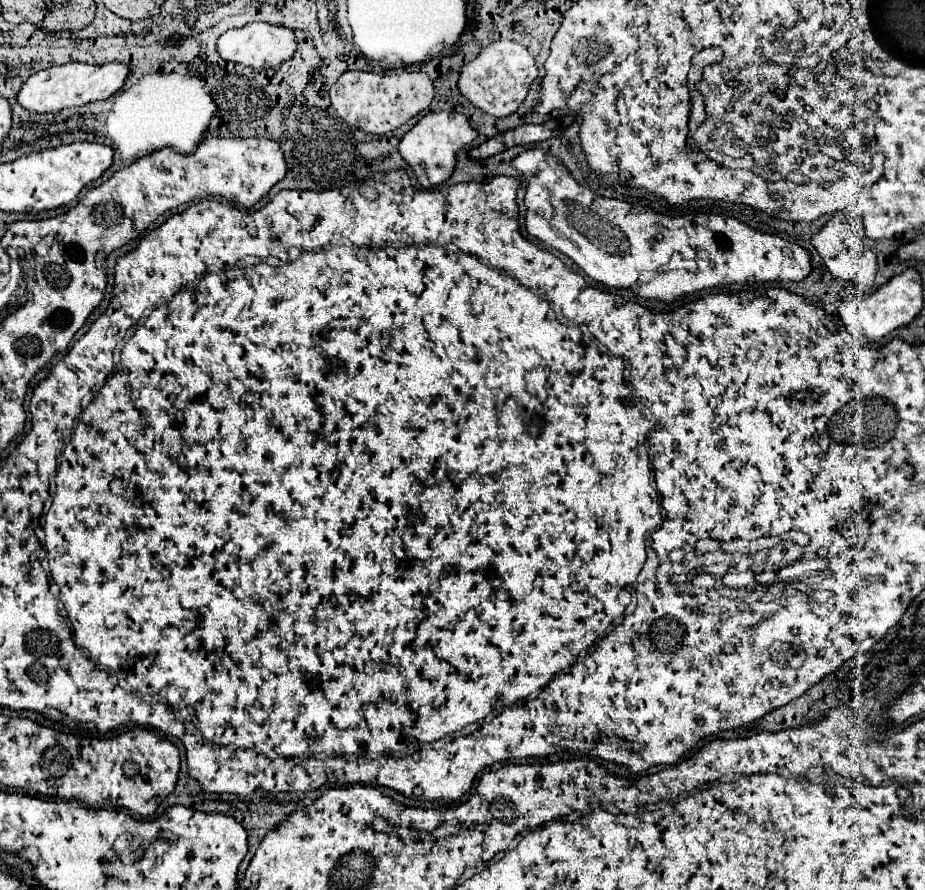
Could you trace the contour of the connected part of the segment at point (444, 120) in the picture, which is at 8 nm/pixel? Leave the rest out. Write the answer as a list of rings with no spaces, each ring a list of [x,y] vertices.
[[[428,113],[422,117],[398,143],[402,159],[412,167],[418,183],[424,189],[444,183],[454,169],[456,151],[476,139],[476,131],[468,125],[466,117],[460,113]]]

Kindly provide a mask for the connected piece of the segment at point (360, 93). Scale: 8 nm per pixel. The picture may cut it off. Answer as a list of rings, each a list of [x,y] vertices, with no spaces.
[[[346,71],[330,87],[330,101],[336,113],[364,133],[386,135],[402,127],[414,115],[426,111],[434,99],[434,83],[422,71],[398,73],[398,75],[376,75],[368,71]]]

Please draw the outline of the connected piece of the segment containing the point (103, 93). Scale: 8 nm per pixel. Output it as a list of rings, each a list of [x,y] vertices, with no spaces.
[[[68,63],[60,67],[50,67],[34,73],[18,91],[16,101],[32,113],[56,113],[66,107],[80,107],[90,101],[108,99],[124,85],[126,75],[128,75],[128,67],[122,63],[106,63],[106,65]]]

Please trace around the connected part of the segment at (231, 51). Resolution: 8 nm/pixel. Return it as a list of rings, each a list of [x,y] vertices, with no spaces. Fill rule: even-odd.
[[[248,23],[240,29],[230,29],[222,33],[216,41],[216,49],[224,61],[248,65],[252,69],[262,69],[262,67],[276,67],[282,61],[290,59],[296,49],[296,41],[294,41],[294,33],[286,27],[270,25],[270,23]]]

